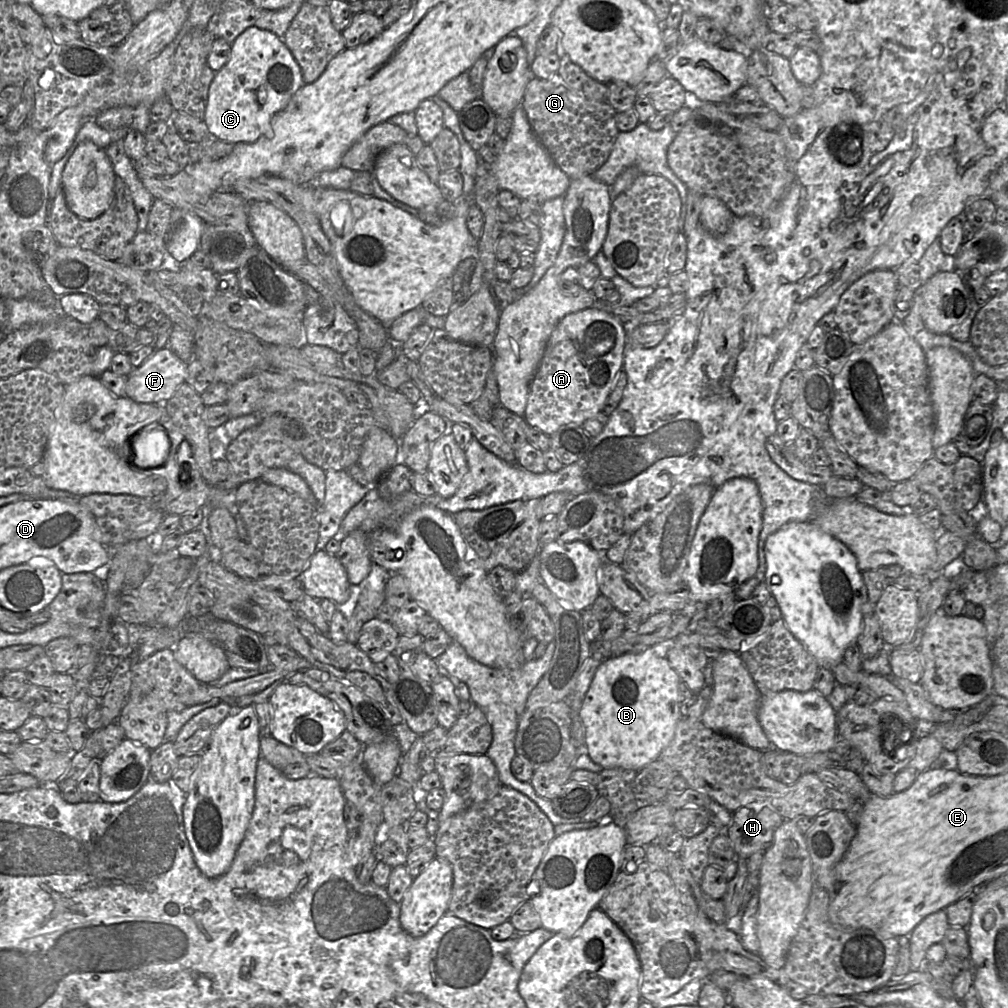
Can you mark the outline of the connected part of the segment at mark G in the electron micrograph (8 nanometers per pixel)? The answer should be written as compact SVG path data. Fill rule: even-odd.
M558 74L549 78L532 77L527 84L522 106L534 133L571 180L593 175L609 158L620 132L615 121L616 111L607 101L588 100L569 87Z

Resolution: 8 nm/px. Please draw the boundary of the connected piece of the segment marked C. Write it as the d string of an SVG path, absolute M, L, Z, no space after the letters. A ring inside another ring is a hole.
M250 27L231 45L230 60L210 85L204 122L218 139L236 144L272 136L271 121L304 85L302 71L289 48L274 33Z

